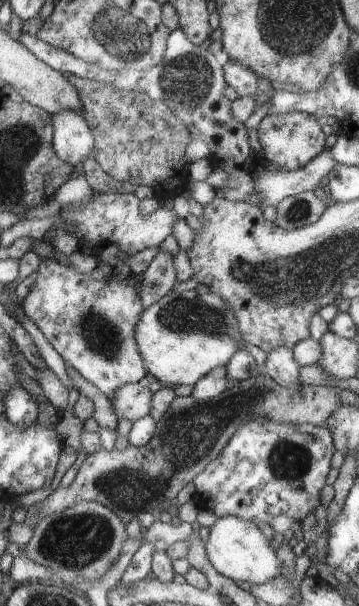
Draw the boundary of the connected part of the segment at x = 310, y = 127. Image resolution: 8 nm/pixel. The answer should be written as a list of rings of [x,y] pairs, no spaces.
[[[303,112],[269,113],[261,120],[257,128],[259,143],[263,147],[263,158],[277,171],[295,171],[306,166],[313,158],[326,150],[326,135],[321,125],[320,120]]]

